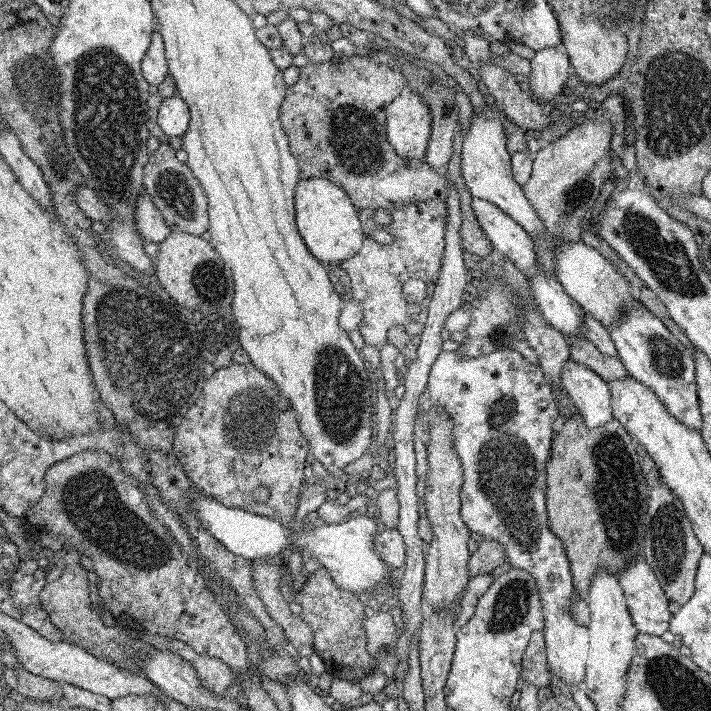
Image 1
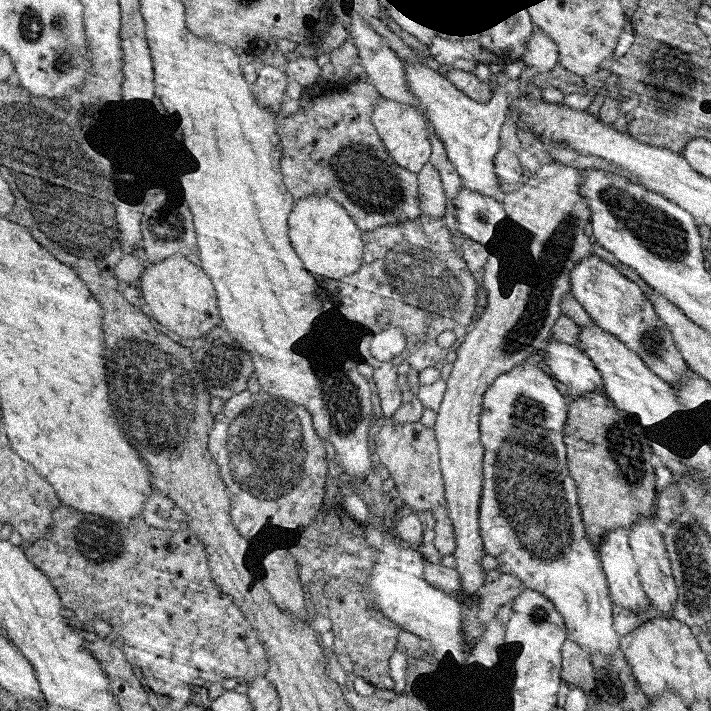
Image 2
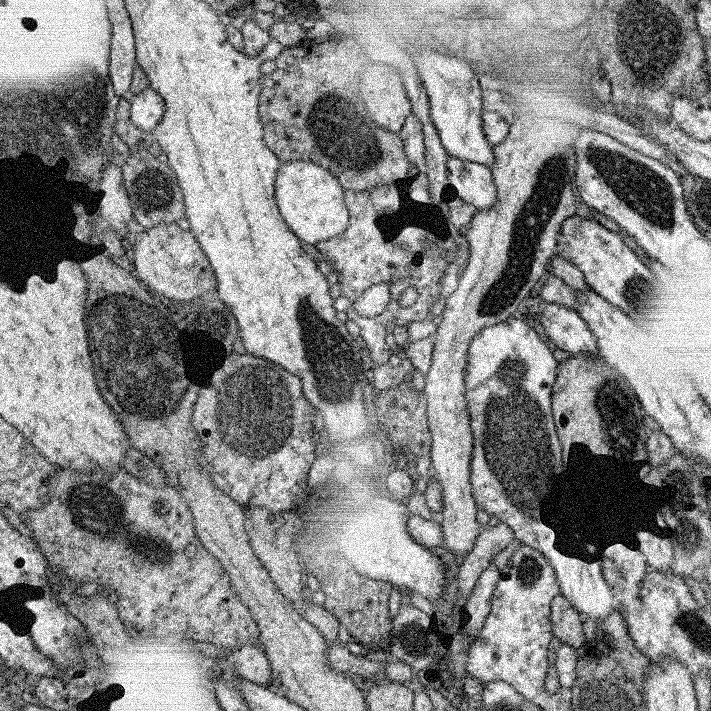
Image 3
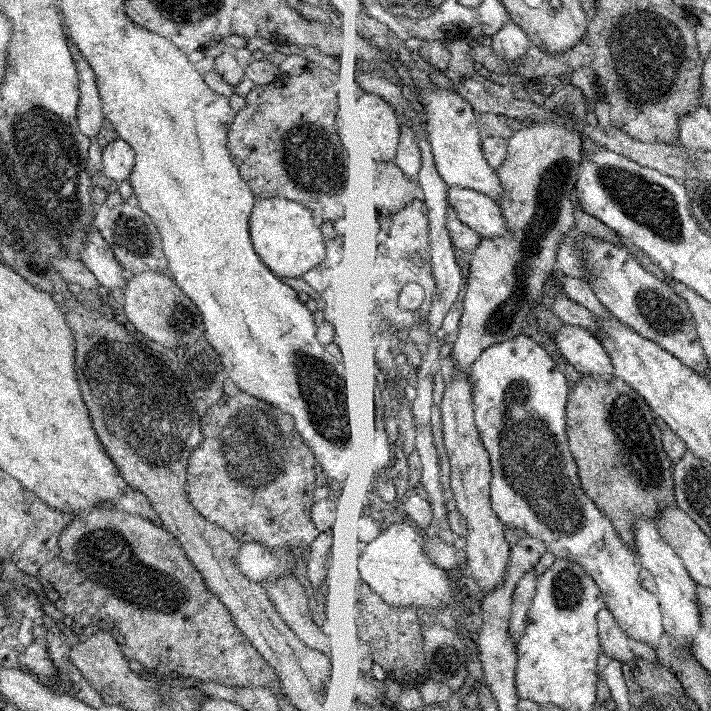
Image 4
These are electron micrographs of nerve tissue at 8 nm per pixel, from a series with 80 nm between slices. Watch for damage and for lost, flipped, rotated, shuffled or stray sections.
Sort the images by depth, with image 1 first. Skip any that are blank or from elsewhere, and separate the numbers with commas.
1, 4, 3, 2

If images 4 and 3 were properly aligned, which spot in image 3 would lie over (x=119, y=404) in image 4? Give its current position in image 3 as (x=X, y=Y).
(x=120, y=359)

